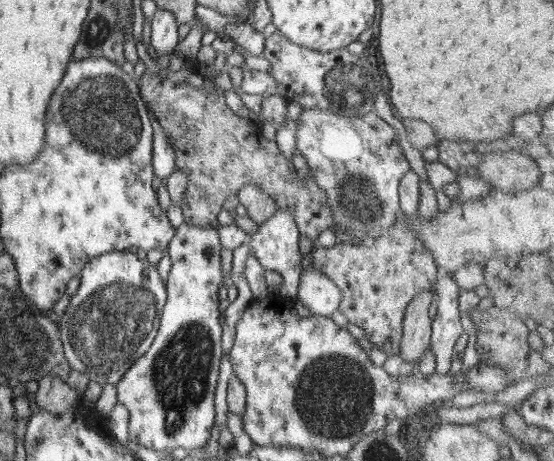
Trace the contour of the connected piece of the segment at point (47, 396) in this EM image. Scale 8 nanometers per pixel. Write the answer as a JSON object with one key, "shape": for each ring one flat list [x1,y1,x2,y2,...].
{"shape":[[56,375,42,376,38,382,39,388,34,399,40,412,66,415,74,409,72,405,79,394,66,382]]}

